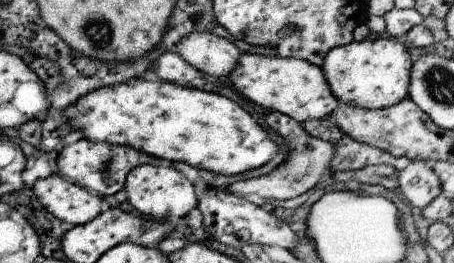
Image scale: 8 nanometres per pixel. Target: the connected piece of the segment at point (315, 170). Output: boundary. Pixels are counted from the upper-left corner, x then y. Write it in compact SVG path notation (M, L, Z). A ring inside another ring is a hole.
M272 111L268 117L267 127L270 127L271 133L282 135L282 139L286 141L286 145L290 148L289 158L283 163L283 167L276 168L272 173L264 175L262 178L244 179L244 181L236 181L228 190L233 193L256 194L266 201L286 201L286 199L294 199L302 193L306 193L308 189L312 189L324 175L324 171L328 169L328 165L332 163L334 158L335 144L320 140L306 132L296 119L292 119L288 115Z

